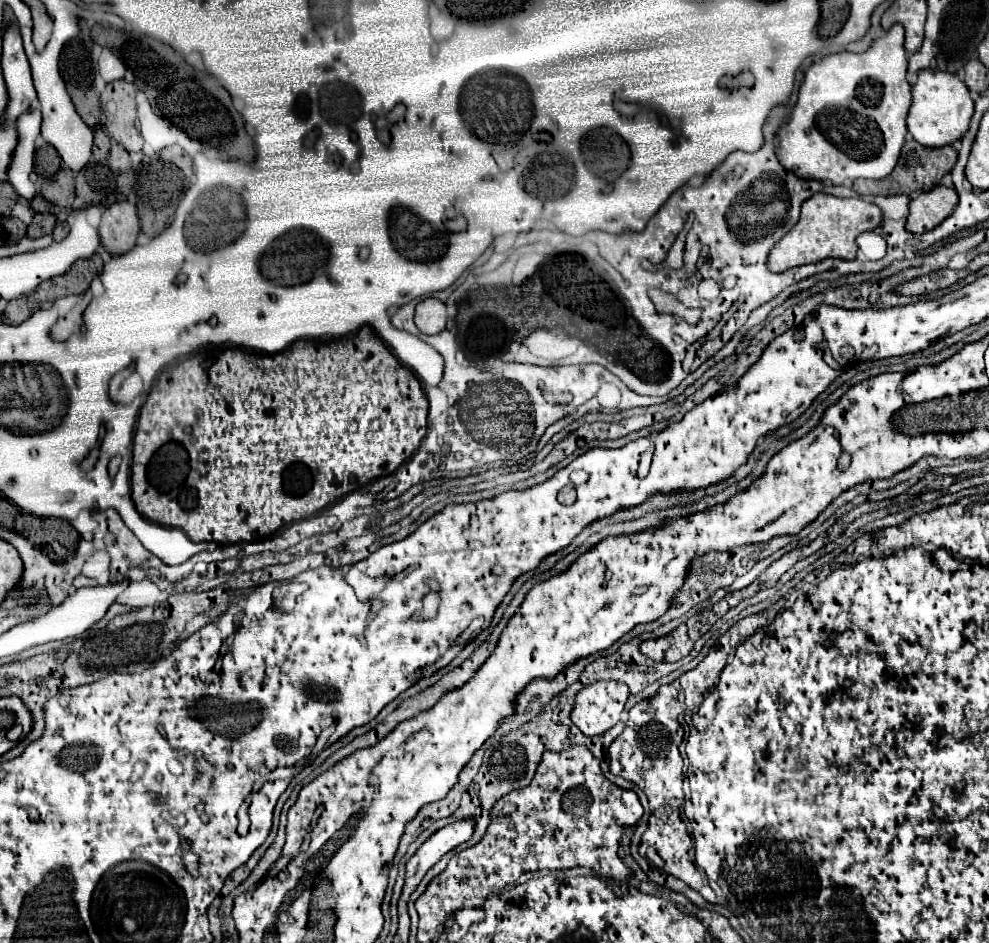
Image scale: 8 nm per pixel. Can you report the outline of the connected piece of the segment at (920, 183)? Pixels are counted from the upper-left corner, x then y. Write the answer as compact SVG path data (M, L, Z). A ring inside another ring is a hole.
M907 141L897 167L893 169L893 173L881 181L873 181L873 179L857 179L853 183L853 191L859 195L913 195L917 191L929 191L935 185L941 183L943 175L947 175L953 165L957 161L957 151L953 147L941 147L941 149L929 149L919 145L917 141Z

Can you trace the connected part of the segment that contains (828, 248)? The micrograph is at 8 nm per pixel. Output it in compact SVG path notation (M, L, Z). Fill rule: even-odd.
M817 193L803 203L799 223L771 249L767 265L773 273L783 273L793 267L823 261L827 257L855 259L857 255L855 237L863 231L877 229L879 225L881 225L881 209L877 205L867 203L859 197L841 199L841 197Z

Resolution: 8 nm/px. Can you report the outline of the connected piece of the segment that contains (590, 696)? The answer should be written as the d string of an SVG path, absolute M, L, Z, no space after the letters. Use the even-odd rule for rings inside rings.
M597 681L583 687L571 711L571 721L581 723L581 733L585 737L595 737L611 729L621 717L623 705L629 697L629 687L617 681ZM599 683L607 683L607 689L599 689Z

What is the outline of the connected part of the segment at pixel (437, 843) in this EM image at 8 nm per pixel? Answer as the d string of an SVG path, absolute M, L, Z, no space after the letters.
M455 821L451 825L445 825L437 833L433 833L419 849L421 853L421 877L451 849L459 847L461 843L469 841L473 835L473 821Z

